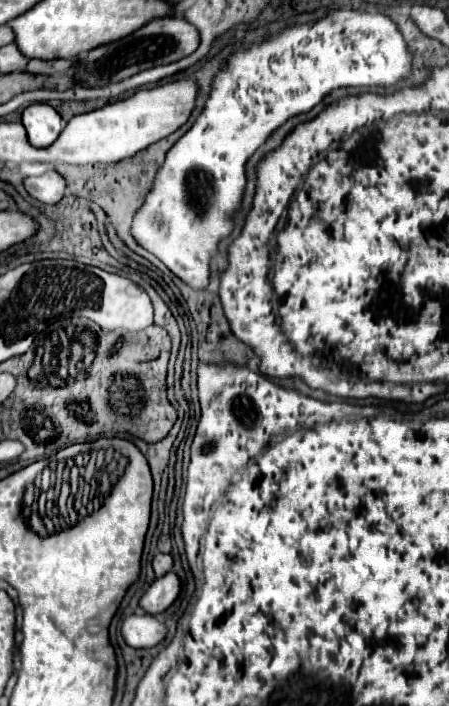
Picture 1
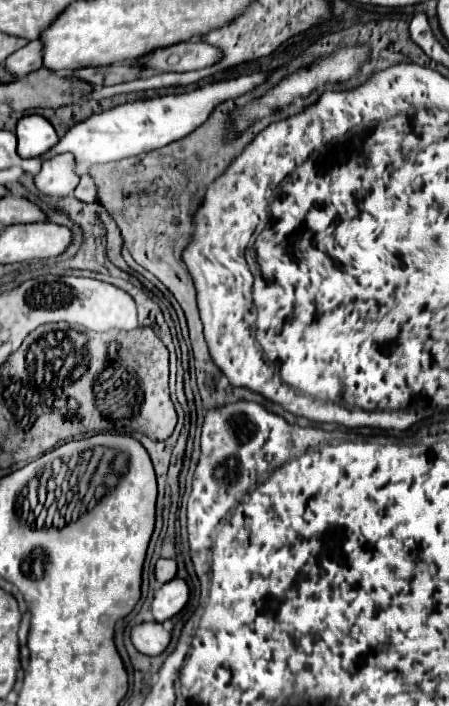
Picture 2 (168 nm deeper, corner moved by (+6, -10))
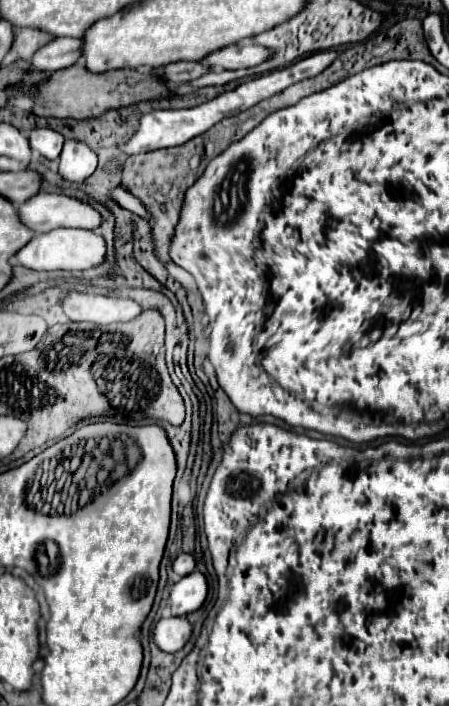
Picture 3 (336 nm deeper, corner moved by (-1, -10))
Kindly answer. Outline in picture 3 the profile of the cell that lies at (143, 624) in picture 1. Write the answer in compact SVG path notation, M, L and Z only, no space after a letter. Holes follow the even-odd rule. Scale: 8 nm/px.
M184 616L162 618L154 628L154 642L164 652L178 652L192 636L192 624Z

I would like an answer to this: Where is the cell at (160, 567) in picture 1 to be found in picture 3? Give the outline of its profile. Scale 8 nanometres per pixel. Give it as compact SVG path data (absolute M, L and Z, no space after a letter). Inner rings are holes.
M180 554L176 560L174 560L174 572L180 574L180 576L188 576L190 572L194 572L196 568L196 560L192 554Z

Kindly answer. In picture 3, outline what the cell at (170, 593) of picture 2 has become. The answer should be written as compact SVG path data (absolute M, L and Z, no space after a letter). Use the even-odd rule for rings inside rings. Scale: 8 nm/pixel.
M192 572L172 586L170 608L172 616L186 616L198 610L208 596L208 582L202 572Z

